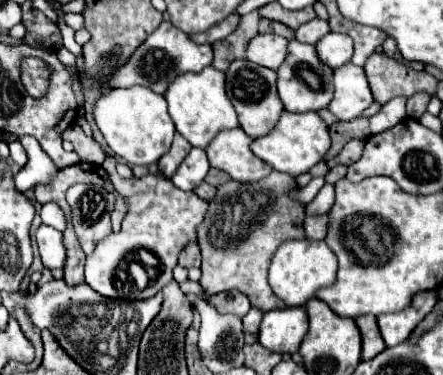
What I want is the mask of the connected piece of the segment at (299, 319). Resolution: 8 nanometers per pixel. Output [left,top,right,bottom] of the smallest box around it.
[260,306,308,354]

